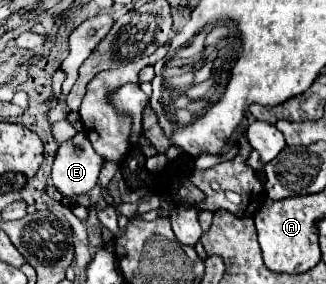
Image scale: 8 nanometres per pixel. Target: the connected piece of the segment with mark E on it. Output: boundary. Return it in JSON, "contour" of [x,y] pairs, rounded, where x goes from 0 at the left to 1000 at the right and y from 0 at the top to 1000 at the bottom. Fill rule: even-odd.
{"contour":[[[236,465],[175,528],[156,634],[193,690],[267,683],[304,627],[310,549],[285,528],[261,465]]]}

